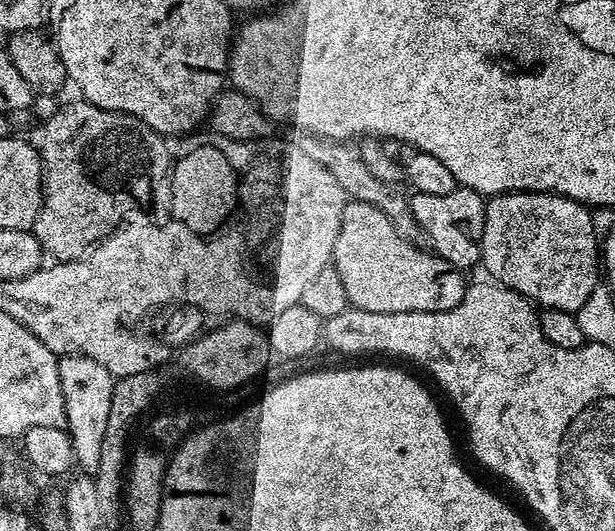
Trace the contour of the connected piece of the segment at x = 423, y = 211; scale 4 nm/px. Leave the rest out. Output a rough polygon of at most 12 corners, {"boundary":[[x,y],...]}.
{"boundary":[[469,187],[416,193],[428,246],[458,269],[481,263],[486,200]]}

